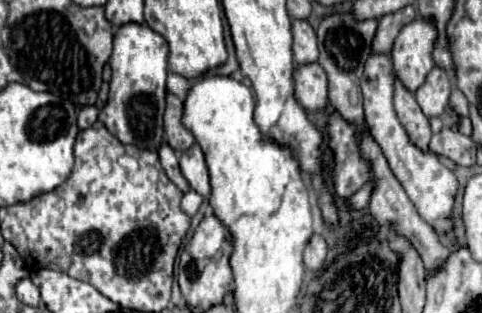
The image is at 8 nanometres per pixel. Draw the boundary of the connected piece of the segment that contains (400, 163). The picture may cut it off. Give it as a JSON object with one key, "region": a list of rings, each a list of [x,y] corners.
{"region":[[[372,53],[366,61],[366,69],[362,75],[362,95],[364,95],[364,115],[366,125],[372,137],[378,141],[382,153],[386,155],[392,173],[404,187],[406,195],[418,209],[420,217],[436,229],[436,233],[444,233],[452,229],[450,213],[454,207],[454,197],[458,191],[458,181],[454,173],[440,163],[438,155],[430,151],[422,151],[416,147],[410,137],[406,135],[398,115],[394,111],[394,75],[392,75],[392,61],[384,53]]]}

